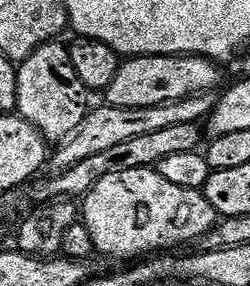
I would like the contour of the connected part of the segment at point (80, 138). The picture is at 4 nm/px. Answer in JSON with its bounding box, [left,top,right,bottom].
[51,92,215,170]

